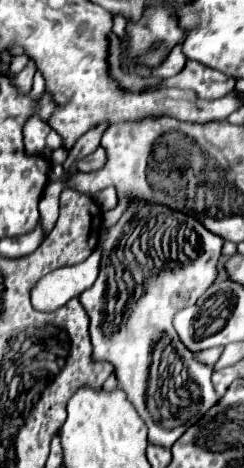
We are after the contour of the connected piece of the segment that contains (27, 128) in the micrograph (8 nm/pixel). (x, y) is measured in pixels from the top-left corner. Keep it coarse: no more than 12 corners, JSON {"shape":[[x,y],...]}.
{"shape":[[32,112],[24,124],[26,152],[42,152],[50,126]]}

